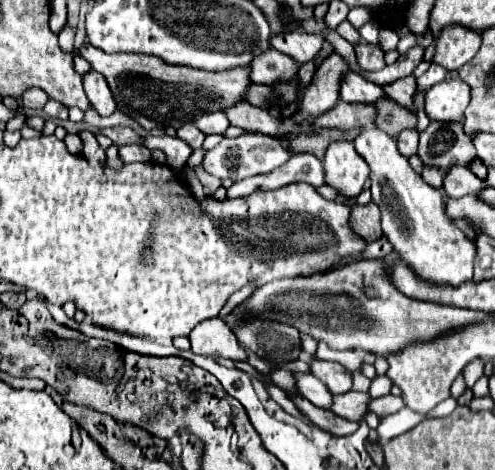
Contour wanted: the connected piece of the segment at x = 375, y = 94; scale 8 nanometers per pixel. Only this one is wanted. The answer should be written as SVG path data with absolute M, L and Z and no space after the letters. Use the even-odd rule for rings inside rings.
M345 72L341 78L339 96L345 102L377 102L383 96L381 88L375 88L369 80L363 80L357 72Z

